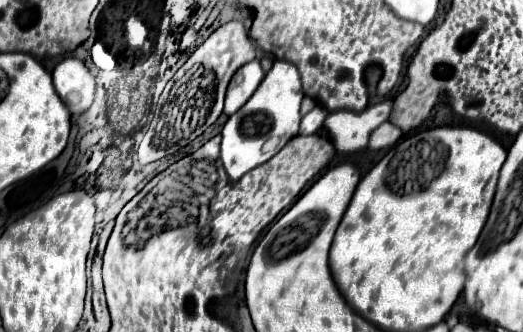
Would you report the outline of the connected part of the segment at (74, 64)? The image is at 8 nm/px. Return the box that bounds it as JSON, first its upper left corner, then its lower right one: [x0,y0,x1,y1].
[53,59,95,115]

